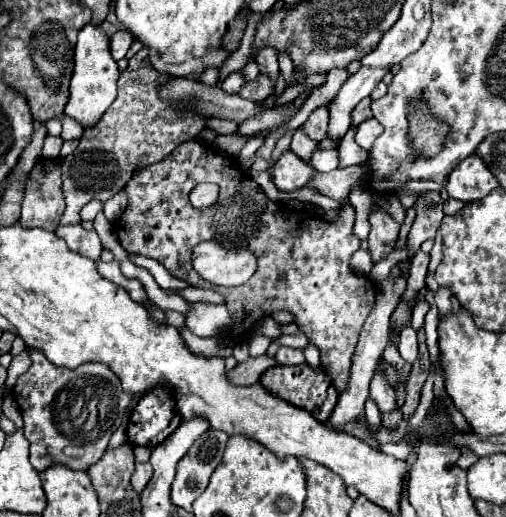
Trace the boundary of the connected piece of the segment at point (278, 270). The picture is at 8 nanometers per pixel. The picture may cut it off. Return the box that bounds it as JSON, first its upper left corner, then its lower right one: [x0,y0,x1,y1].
[114,140,376,392]

